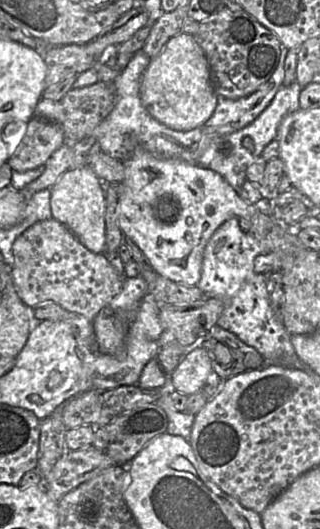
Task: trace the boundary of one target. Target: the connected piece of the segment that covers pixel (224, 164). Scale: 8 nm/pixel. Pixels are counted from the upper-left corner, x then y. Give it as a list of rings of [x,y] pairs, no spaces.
[[[281,43],[282,56],[279,58],[278,66],[270,79],[262,84],[252,94],[239,98],[227,99],[217,96],[217,105],[212,116],[201,126],[189,131],[177,131],[160,123],[144,107],[140,96],[140,84],[142,76],[148,67],[150,58],[143,50],[135,52],[125,69],[118,74],[113,84],[115,87],[115,106],[110,114],[99,123],[93,135],[101,141],[101,150],[108,156],[125,160],[136,147],[142,147],[160,158],[180,159],[188,163],[198,164],[220,174],[231,187],[240,195],[244,181],[246,180],[247,167],[254,159],[261,155],[264,147],[276,138],[278,126],[282,119],[299,109],[299,95],[302,90],[297,81],[288,86],[283,86],[284,63],[288,49]]]

